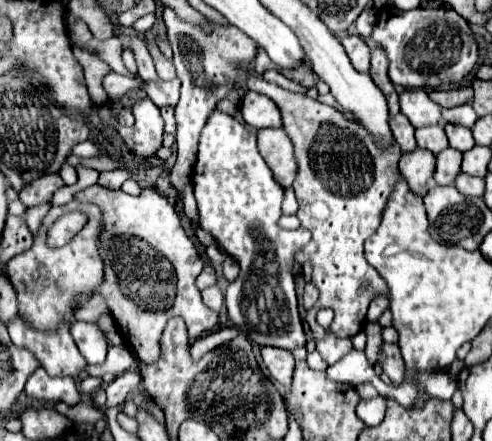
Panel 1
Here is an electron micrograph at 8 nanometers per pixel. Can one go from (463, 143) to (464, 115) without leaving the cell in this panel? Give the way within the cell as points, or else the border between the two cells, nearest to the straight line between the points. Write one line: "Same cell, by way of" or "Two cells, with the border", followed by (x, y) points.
Two cells, with the border (443, 124), (458, 124), (459, 126), (464, 126), (471, 129)

